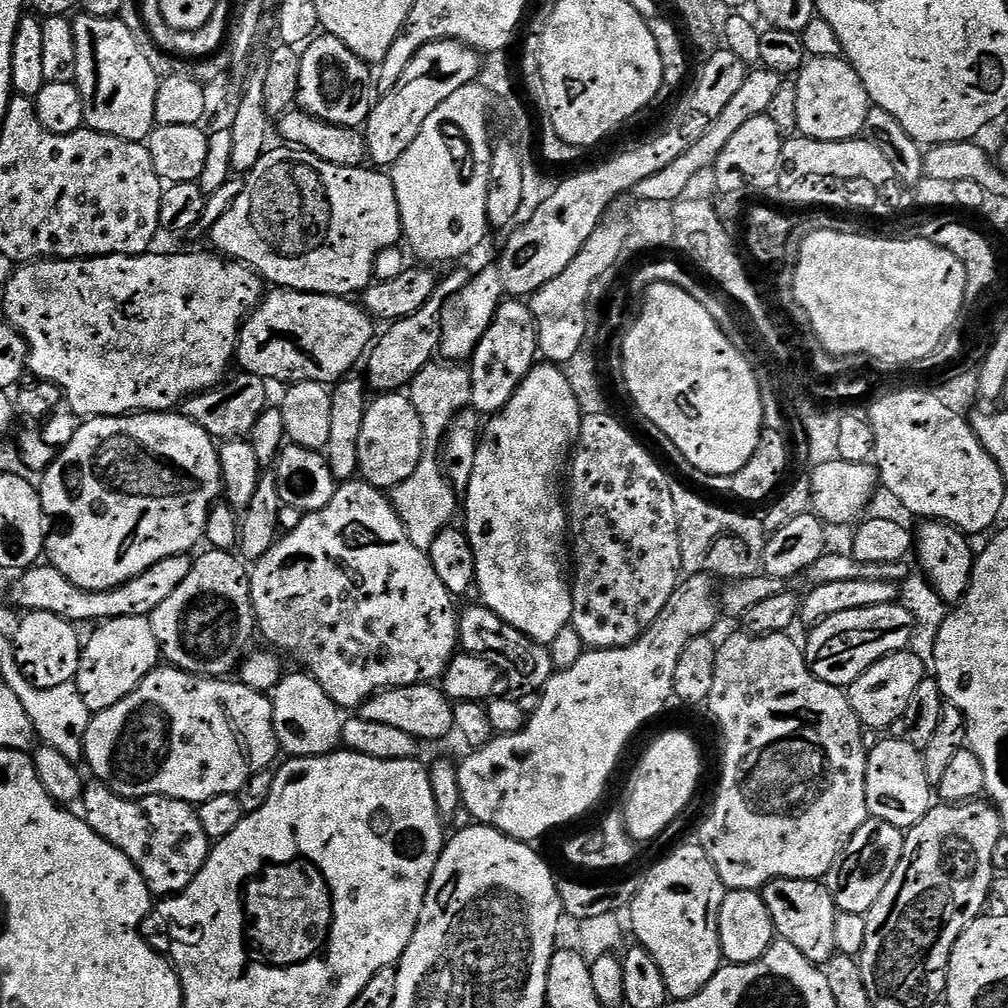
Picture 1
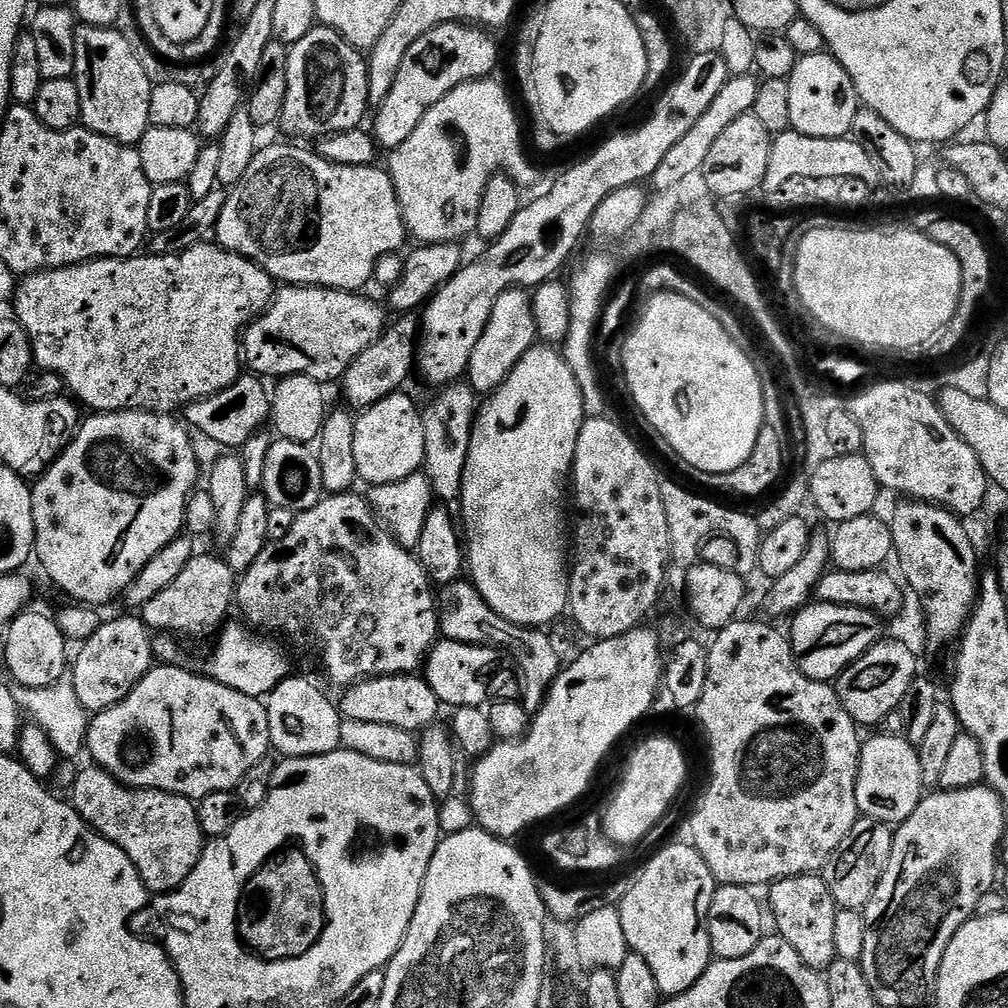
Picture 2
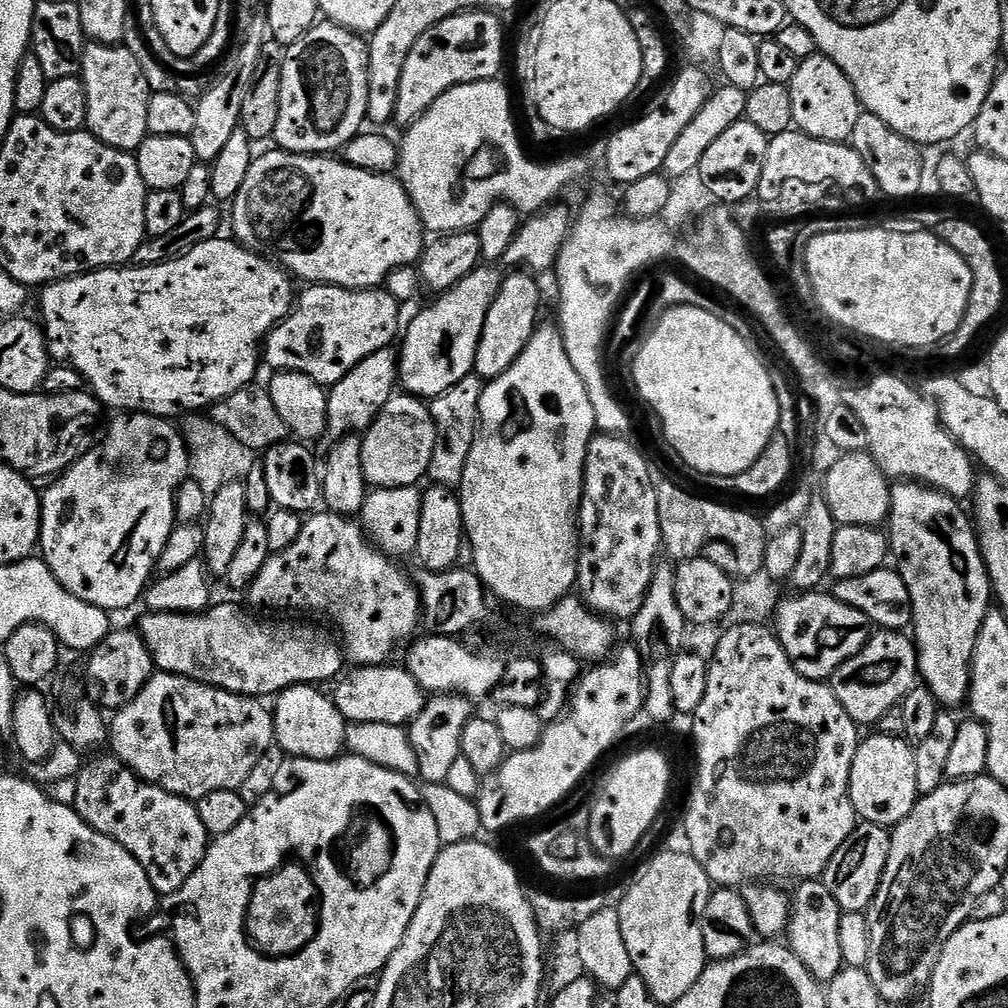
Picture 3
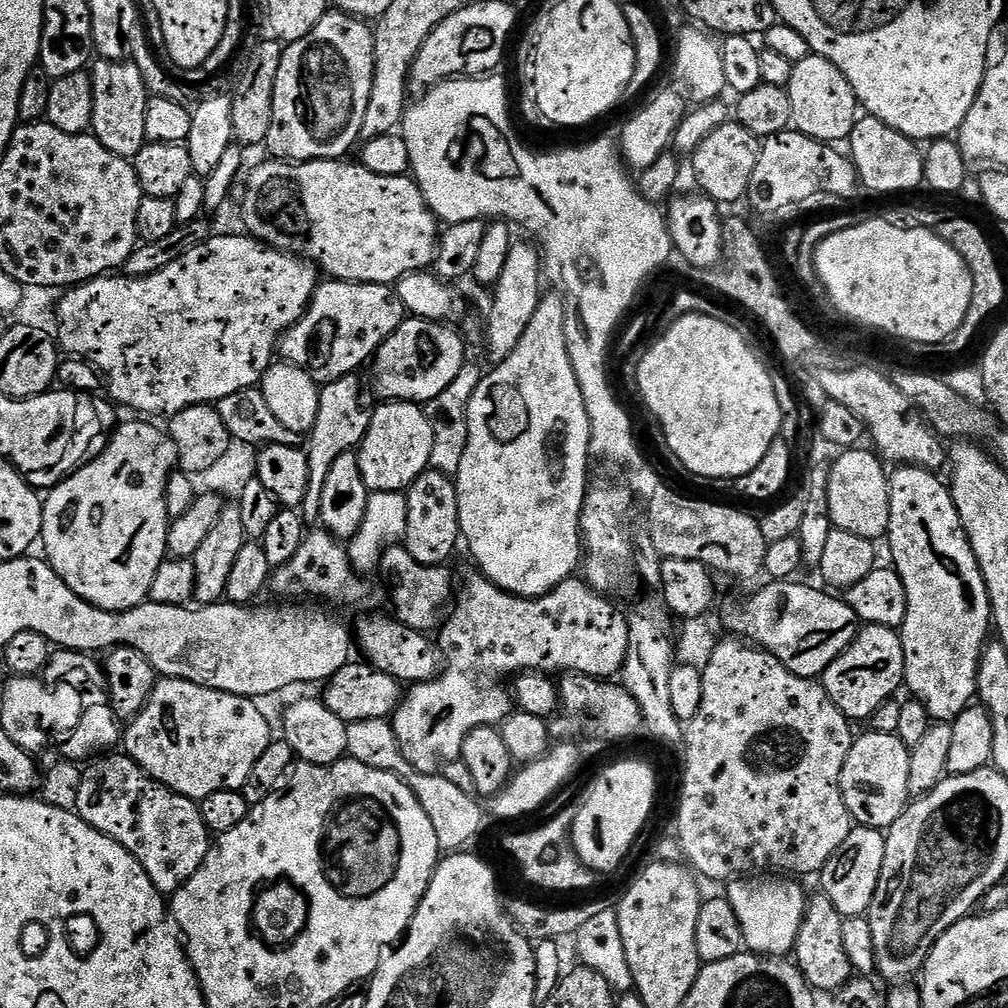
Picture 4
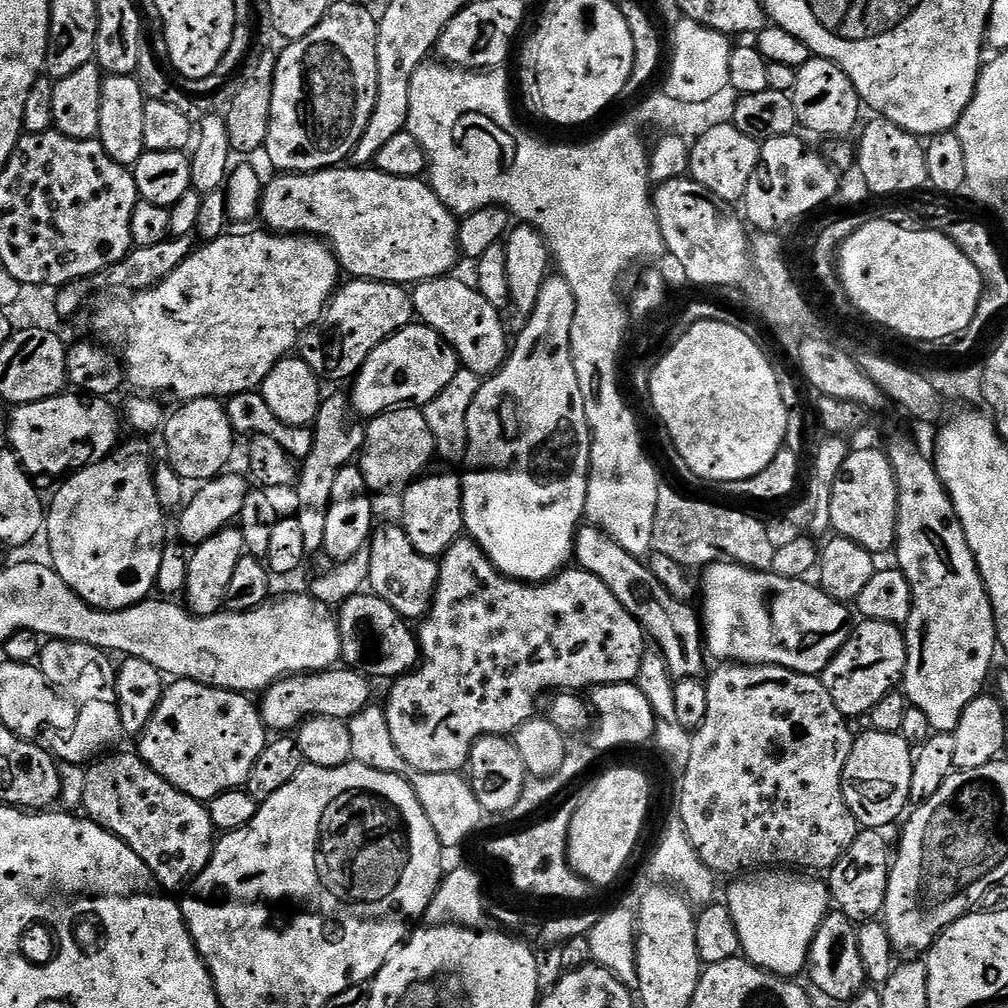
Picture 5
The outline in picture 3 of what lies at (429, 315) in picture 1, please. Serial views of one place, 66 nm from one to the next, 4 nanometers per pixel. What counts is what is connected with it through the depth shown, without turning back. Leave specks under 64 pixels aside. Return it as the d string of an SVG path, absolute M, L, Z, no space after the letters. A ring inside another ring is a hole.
M389 346L362 358L350 374L346 374L337 384L327 389L328 394L328 431L329 441L341 440L349 434L363 434L376 420L376 415L390 402L397 391L400 378L400 358L395 347Z

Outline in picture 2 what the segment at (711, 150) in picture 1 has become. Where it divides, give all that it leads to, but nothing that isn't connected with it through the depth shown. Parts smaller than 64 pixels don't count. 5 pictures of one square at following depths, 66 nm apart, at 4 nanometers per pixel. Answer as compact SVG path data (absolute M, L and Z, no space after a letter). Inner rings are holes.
M753 75L731 77L726 86L722 88L721 94L714 98L713 105L694 124L693 129L686 134L685 138L682 138L681 142L678 142L678 145L674 146L673 150L670 150L669 154L666 154L666 158L652 175L651 189L654 192L655 190L662 192L658 194L671 193L686 177L696 171L701 171L708 154L710 154L711 147L718 142L719 137L730 126L731 122L751 113L752 106L757 101L759 85L759 81Z

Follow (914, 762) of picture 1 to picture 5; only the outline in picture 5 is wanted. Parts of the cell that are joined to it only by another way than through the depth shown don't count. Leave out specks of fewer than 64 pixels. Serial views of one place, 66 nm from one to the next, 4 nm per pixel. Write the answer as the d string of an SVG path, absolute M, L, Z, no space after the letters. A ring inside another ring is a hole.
M865 730L861 736L859 733L853 739L848 760L844 763L844 773L840 779L840 785L842 786L846 806L861 829L883 830L888 825L895 825L905 815L910 804L908 795L910 794L910 774L912 773L913 759L913 749L900 734L886 734L885 732Z

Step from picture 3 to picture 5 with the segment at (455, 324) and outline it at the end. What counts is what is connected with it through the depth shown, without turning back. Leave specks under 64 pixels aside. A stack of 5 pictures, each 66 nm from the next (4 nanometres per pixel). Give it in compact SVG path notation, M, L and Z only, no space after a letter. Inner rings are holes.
M413 322L378 345L351 381L350 408L363 418L381 416L393 408L425 406L460 369L456 351L430 325Z

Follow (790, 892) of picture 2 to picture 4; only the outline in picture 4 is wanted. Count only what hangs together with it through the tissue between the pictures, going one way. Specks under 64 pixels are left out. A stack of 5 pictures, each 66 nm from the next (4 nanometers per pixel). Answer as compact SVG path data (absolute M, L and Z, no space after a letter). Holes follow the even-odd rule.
M823 894L814 895L808 902L808 914L804 917L804 924L796 939L794 949L794 963L799 968L806 982L817 993L829 992L835 994L846 987L853 979L854 973L850 964L850 957L846 954L846 945L842 940L842 926L845 917L830 902L830 898Z

